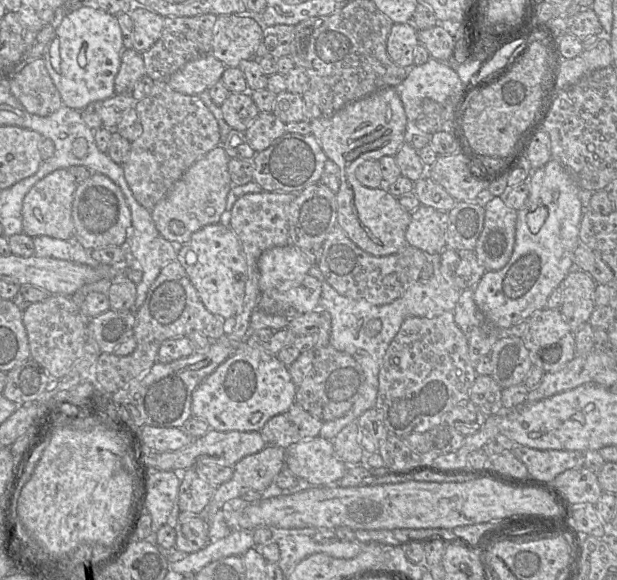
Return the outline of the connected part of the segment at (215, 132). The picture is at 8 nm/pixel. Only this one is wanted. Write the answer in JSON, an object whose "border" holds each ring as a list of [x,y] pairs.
{"border":[[[155,81],[149,93],[135,102],[134,108],[139,115],[142,134],[131,142],[128,158],[122,166],[126,182],[136,201],[152,210],[196,161],[221,144],[220,128],[216,118],[199,96],[179,93],[170,87],[168,81]]]}

